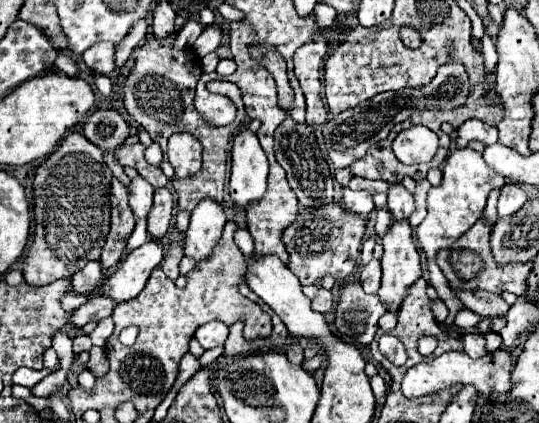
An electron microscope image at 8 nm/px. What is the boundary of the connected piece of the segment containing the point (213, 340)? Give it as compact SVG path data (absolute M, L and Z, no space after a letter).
M213 320L213 322L207 322L203 324L197 332L195 332L195 338L199 340L199 344L207 350L207 348L215 348L215 346L223 346L225 340L229 336L229 326L219 322L219 320Z

